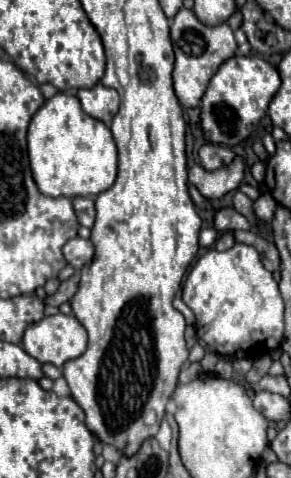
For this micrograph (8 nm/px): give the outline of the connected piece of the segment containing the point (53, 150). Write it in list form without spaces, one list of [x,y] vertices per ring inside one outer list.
[[[58,92],[54,98],[46,100],[34,114],[28,126],[28,158],[36,186],[46,196],[98,196],[114,184],[118,170],[118,152],[110,128],[104,122],[88,116],[80,108],[80,100],[76,96],[64,92]]]

